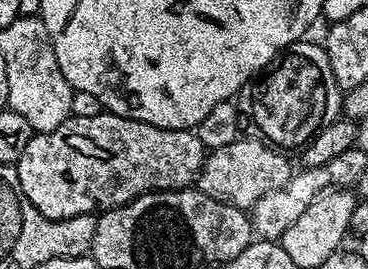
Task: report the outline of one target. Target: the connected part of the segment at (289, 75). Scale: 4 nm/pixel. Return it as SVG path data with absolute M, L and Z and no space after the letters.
M307 42L291 43L284 51L278 51L273 61L269 61L269 65L250 83L246 83L237 96L240 132L248 139L261 141L261 145L269 145L274 151L298 152L315 138L324 124L341 115L341 92L329 65L327 48Z

